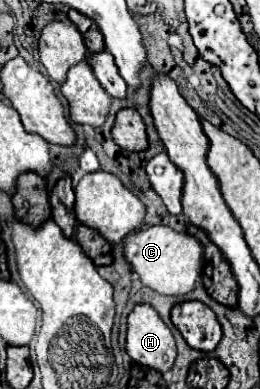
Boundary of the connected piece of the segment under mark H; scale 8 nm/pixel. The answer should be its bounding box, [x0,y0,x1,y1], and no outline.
[127,304,175,372]

